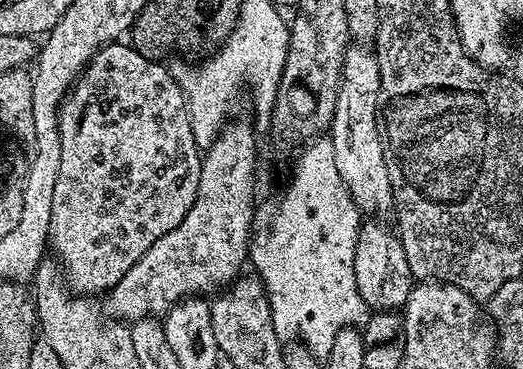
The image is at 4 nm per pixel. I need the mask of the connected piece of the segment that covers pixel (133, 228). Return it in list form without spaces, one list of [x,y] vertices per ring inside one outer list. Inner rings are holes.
[[[117,40],[109,46],[102,47],[88,62],[84,73],[76,80],[67,98],[60,104],[60,123],[58,132],[62,140],[62,164],[58,167],[58,184],[54,184],[54,212],[50,216],[50,232],[48,241],[51,253],[58,259],[65,275],[66,285],[74,294],[81,296],[103,295],[112,290],[146,252],[154,245],[154,240],[162,240],[166,232],[174,232],[182,220],[186,220],[186,212],[194,204],[198,196],[200,183],[200,163],[202,150],[196,147],[198,135],[192,130],[192,121],[188,115],[188,99],[185,87],[179,86],[174,80],[171,69],[160,62],[151,62],[146,56],[139,54],[130,44]]]

